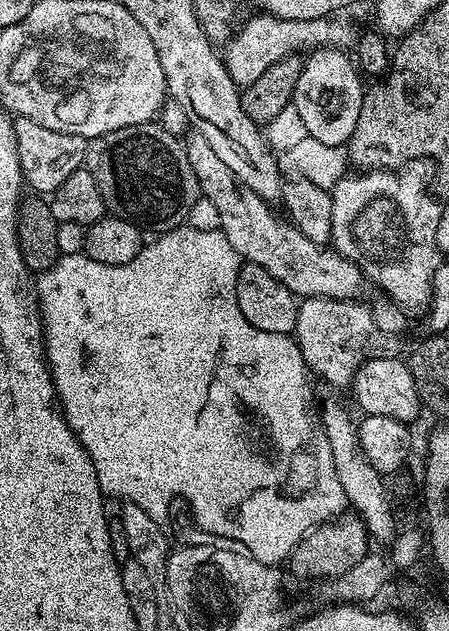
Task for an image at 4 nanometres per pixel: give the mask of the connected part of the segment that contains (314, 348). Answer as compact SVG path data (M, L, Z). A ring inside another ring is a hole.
M305 298L299 302L299 315L293 337L299 343L308 371L331 386L350 387L355 374L371 358L394 358L394 337L379 326L372 307L346 298Z

